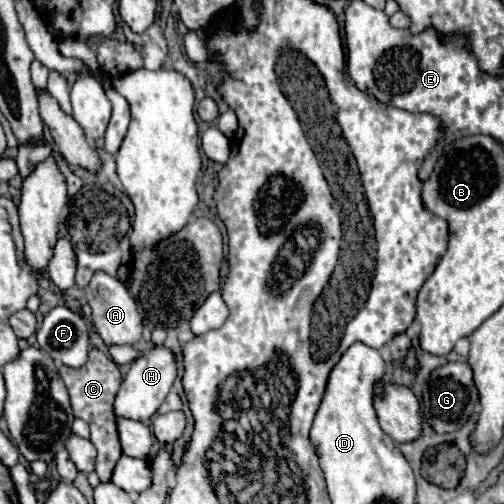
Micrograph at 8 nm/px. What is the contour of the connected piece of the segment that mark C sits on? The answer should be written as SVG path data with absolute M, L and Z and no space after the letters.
M90 348L88 362L82 368L60 366L58 372L68 388L74 418L82 418L84 422L90 424L90 432L92 432L90 440L98 450L96 474L100 476L100 482L108 482L112 476L114 464L122 456L118 432L116 432L116 416L114 416L114 398L116 398L116 392L120 390L120 382L122 382L118 364L112 358L108 358L104 352L100 352L98 348Z

